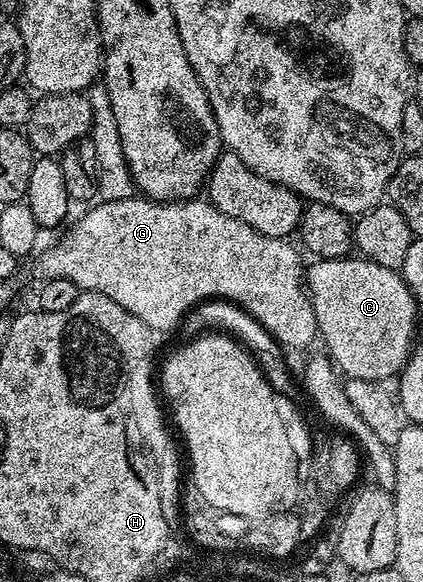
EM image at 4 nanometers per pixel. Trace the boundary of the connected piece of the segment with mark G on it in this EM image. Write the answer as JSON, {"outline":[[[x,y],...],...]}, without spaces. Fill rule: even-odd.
{"outline":[[[131,197],[120,201],[108,201],[107,203],[95,202],[93,204],[95,207],[75,225],[74,232],[63,243],[58,243],[55,247],[48,248],[39,257],[38,271],[42,274],[41,278],[43,280],[67,279],[68,281],[76,281],[79,292],[99,291],[104,293],[104,297],[112,297],[112,301],[116,301],[116,305],[124,305],[124,309],[128,309],[128,313],[140,317],[140,321],[144,321],[144,325],[148,325],[156,333],[172,330],[185,317],[186,310],[193,303],[198,305],[203,301],[219,299],[229,300],[239,305],[254,319],[258,319],[260,325],[270,331],[283,348],[306,347],[313,339],[317,340],[319,338],[318,322],[306,290],[304,262],[302,263],[301,257],[298,256],[299,248],[297,246],[294,248],[290,241],[286,239],[273,239],[264,233],[253,231],[251,227],[244,225],[244,221],[236,221],[236,217],[228,217],[224,213],[220,213],[220,209],[216,209],[213,203],[209,201],[201,203],[200,200],[201,198],[195,197],[189,201],[179,201],[177,203],[156,203],[145,197]]]}

